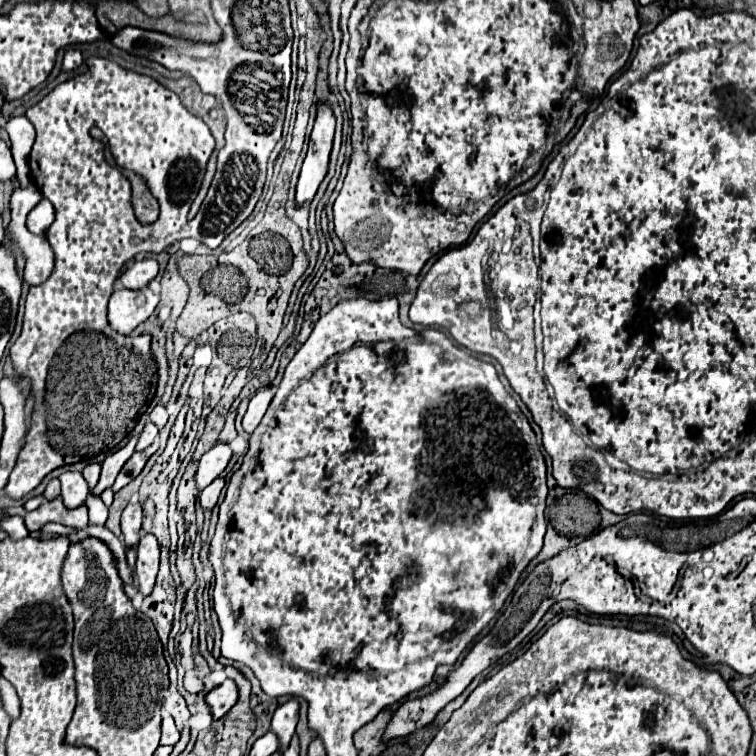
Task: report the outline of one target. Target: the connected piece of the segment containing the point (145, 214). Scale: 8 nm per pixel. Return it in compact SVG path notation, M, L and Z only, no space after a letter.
M129 176L131 180L131 190L133 190L133 198L131 198L131 204L133 204L133 210L135 210L135 216L141 224L145 222L155 222L157 216L159 216L159 206L157 206L157 200L151 196L151 192L143 186L141 178L139 176Z

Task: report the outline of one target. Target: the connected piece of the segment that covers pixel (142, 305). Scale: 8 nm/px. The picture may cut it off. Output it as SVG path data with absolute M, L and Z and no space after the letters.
M115 288L109 298L109 326L115 332L131 334L141 322L151 316L157 304L159 294L153 294L149 288Z

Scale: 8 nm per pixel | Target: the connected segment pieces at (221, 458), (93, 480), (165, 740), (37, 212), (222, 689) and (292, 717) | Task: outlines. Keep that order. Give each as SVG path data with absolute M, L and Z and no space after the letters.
M215 444L207 454L203 454L203 458L199 460L199 468L195 472L195 490L203 490L207 488L229 464L231 458L231 448L227 444Z
M89 462L85 468L83 468L83 476L89 484L89 488L95 488L97 486L97 480L101 476L101 464L99 462Z
M165 720L165 726L163 726L163 736L161 736L161 744L177 744L179 740L179 730L175 728L175 722L173 720Z
M43 196L41 204L37 204L37 208L33 208L27 216L27 228L33 234L45 236L45 232L49 230L49 226L53 224L53 204Z
M225 680L221 686L217 686L217 688L213 688L211 692L205 694L205 702L211 708L213 720L219 720L237 702L237 686L235 686L235 682Z
M289 700L285 702L283 706L279 706L273 714L273 720L271 720L271 730L277 734L279 738L279 752L283 752L293 734L295 734L295 726L297 726L297 718L299 718L299 704L297 700Z

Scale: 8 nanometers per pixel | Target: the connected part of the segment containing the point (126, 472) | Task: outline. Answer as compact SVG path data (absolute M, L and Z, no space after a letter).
M153 442L149 448L145 448L145 450L141 450L141 452L135 452L135 454L127 460L127 464L121 468L121 472L119 472L117 480L115 480L115 484L111 486L113 492L119 492L125 484L129 484L129 482L143 470L145 462L149 460L149 456L151 456L157 448L159 448L159 442Z

